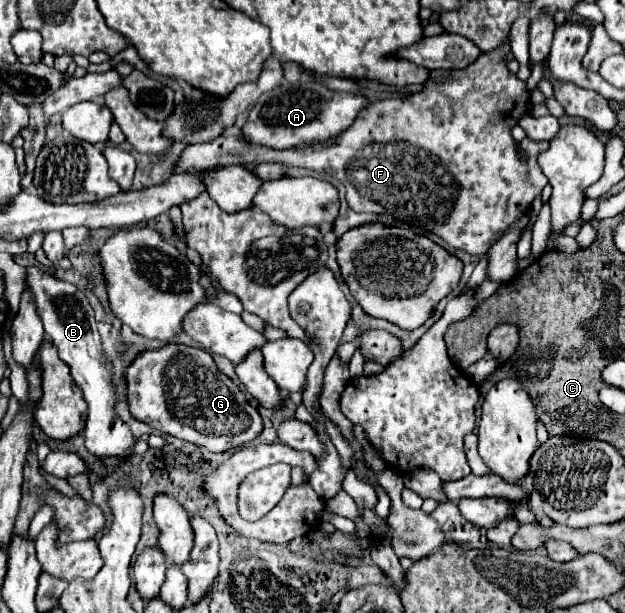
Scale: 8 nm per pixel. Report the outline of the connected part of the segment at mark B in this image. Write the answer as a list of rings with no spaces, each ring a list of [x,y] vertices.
[[[37,265],[25,267],[25,289],[29,289],[33,295],[33,303],[37,307],[37,313],[41,315],[47,339],[53,341],[53,345],[59,349],[59,357],[71,367],[71,377],[83,391],[85,401],[89,405],[89,417],[85,425],[87,449],[101,457],[127,457],[135,441],[129,427],[113,411],[115,395],[111,389],[111,363],[101,351],[101,339],[87,295],[73,283],[57,279]]]

